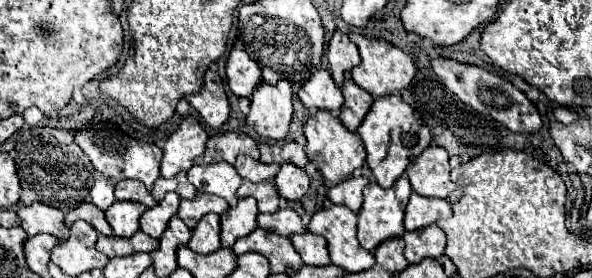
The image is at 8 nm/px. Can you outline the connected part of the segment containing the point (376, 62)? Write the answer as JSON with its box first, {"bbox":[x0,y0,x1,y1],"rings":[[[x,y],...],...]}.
{"bbox":[349,34,415,98],"rings":[[[349,34],[349,38],[357,44],[359,54],[361,54],[361,64],[351,70],[353,80],[363,90],[367,90],[373,98],[401,92],[401,90],[405,90],[411,84],[411,80],[415,76],[415,64],[413,64],[413,60],[411,60],[409,54],[405,54],[399,48],[395,48],[387,40],[379,40],[379,38],[371,40],[371,38],[365,38],[361,34]]]}

